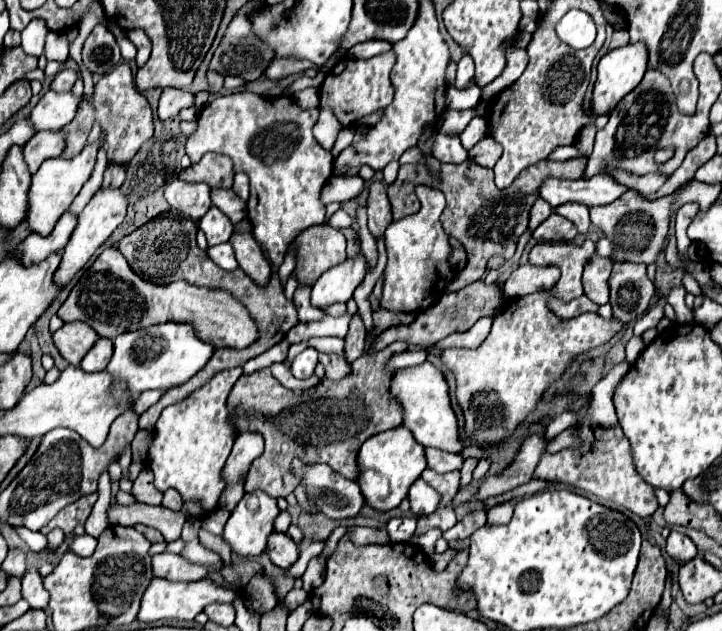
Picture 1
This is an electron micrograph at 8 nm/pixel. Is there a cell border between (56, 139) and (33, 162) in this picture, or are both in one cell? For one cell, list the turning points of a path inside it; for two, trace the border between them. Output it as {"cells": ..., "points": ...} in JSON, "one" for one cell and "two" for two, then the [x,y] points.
{"cells":"one","points":[[43,151]]}

